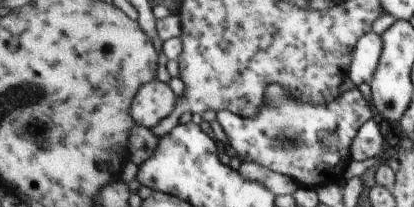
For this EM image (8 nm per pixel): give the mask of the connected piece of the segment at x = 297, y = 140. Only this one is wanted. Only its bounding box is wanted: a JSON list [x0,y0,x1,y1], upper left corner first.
[216,85,373,189]

